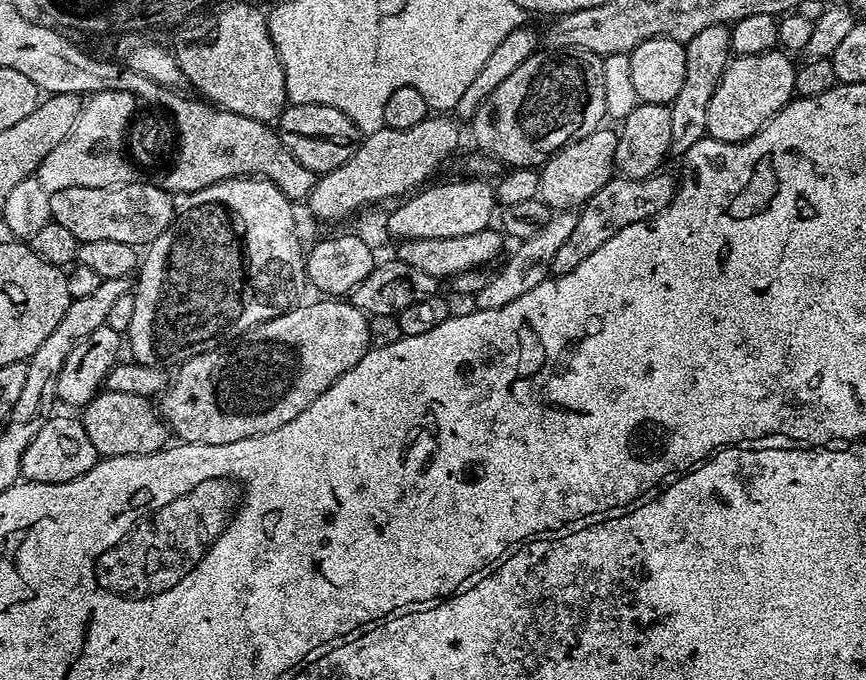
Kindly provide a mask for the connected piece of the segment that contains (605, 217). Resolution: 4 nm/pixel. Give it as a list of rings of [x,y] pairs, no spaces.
[[[661,170],[655,176],[646,178],[626,178],[617,175],[608,180],[606,186],[602,186],[602,190],[598,190],[598,194],[591,196],[579,209],[578,226],[574,226],[570,238],[566,238],[566,242],[562,242],[558,249],[558,254],[554,254],[551,275],[570,274],[570,270],[574,270],[574,266],[578,266],[579,263],[586,262],[586,258],[594,254],[594,250],[598,250],[602,242],[610,242],[610,238],[614,238],[614,234],[618,234],[626,226],[649,220],[662,210],[666,210],[666,206],[670,206],[670,202],[676,196],[677,183],[677,177],[673,173],[671,176],[667,170]]]

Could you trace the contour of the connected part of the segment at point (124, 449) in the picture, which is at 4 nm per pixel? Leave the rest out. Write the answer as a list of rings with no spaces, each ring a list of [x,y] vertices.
[[[101,390],[89,404],[83,405],[82,412],[86,434],[90,434],[90,442],[94,442],[94,450],[101,457],[154,454],[169,447],[168,422],[160,415],[157,405],[147,396]]]

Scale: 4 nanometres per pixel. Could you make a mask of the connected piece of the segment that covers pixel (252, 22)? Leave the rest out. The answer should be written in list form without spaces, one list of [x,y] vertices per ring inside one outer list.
[[[228,4],[217,16],[208,16],[197,24],[185,23],[177,27],[174,55],[185,81],[197,88],[207,103],[225,108],[230,114],[242,114],[242,118],[254,118],[265,122],[279,121],[289,103],[286,90],[286,74],[278,50],[268,35],[268,17],[252,4]]]

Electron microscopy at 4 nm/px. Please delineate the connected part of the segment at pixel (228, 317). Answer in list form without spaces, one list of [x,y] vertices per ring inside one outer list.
[[[237,176],[235,180],[223,180],[197,192],[187,193],[181,200],[184,201],[175,205],[170,226],[166,226],[166,230],[162,230],[162,234],[158,234],[158,238],[147,245],[135,277],[136,284],[134,280],[134,314],[126,333],[126,344],[127,347],[128,344],[132,347],[131,359],[137,364],[168,366],[168,363],[172,363],[176,366],[192,356],[200,356],[217,343],[219,336],[239,338],[254,326],[270,318],[278,318],[278,314],[283,312],[289,312],[301,303],[303,296],[300,295],[304,292],[304,284],[306,288],[306,252],[298,231],[298,212],[292,209],[295,208],[293,201],[288,200],[286,194],[282,194],[282,190],[278,190],[272,180],[258,176]]]

